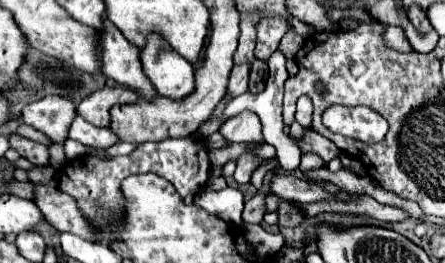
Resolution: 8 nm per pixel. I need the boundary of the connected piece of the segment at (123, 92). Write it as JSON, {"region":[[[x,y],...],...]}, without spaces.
{"region":[[[104,86],[80,102],[78,114],[94,126],[108,126],[110,124],[108,110],[114,104],[136,102],[136,98],[138,98],[138,94],[126,86]]]}

